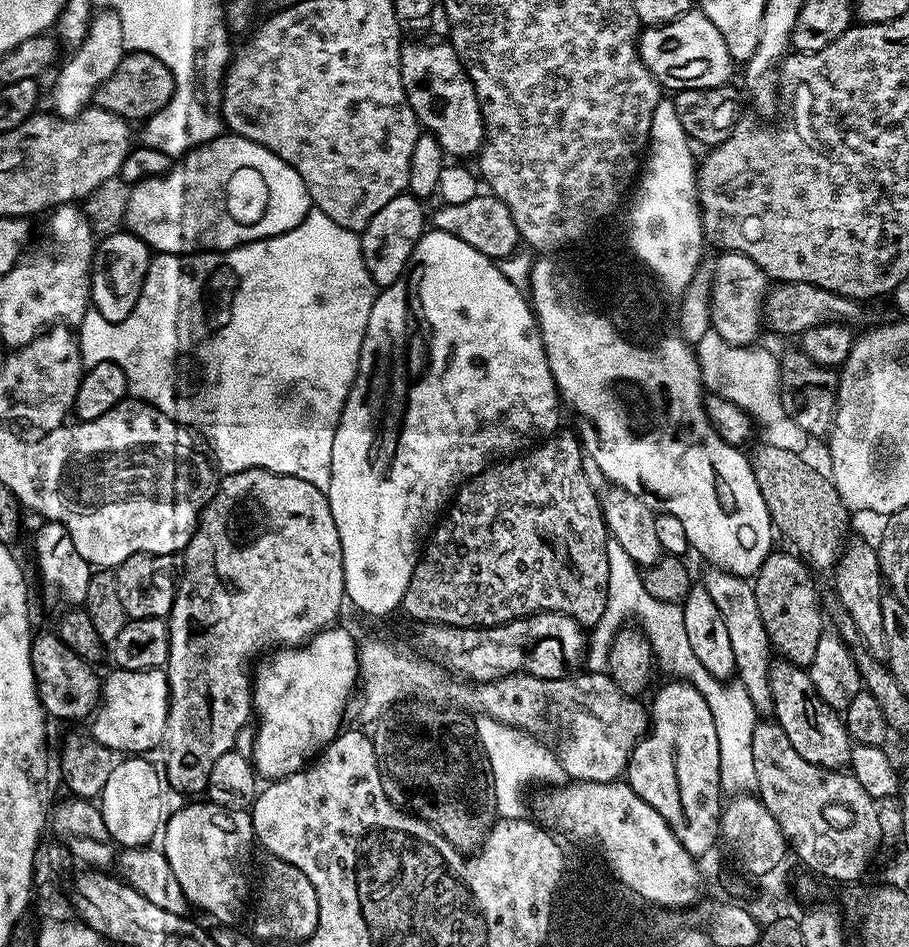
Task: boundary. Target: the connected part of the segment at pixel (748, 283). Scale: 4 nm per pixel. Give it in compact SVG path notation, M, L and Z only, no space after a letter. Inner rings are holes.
M737 252L719 253L716 268L712 273L712 301L710 302L711 331L716 332L726 342L736 346L743 344L752 346L757 343L756 335L762 332L762 313L764 311L764 298L768 295L770 281L750 258Z

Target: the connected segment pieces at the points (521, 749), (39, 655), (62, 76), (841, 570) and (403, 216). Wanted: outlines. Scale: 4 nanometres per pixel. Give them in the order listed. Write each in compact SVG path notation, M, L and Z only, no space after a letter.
M485 719L477 723L476 734L480 737L480 745L488 755L492 767L492 785L496 791L496 811L503 819L519 820L525 815L524 792L520 787L531 780L552 780L558 776L558 756L545 741L535 736L511 728L508 724L500 724L497 720Z
M37 631L32 638L32 669L36 679L36 693L40 705L49 717L57 716L60 720L80 720L91 717L100 702L101 677L89 661L84 660L70 646L60 641L55 631Z
M100 10L92 17L86 30L86 38L75 49L76 52L64 65L59 65L60 73L52 84L52 108L55 115L69 120L74 118L82 109L93 103L98 86L118 70L118 62L126 54L122 38L122 22L118 14L111 10Z
M856 540L847 545L840 553L840 559L834 565L836 572L836 596L845 608L847 619L854 622L859 643L865 644L872 654L884 652L886 634L882 630L882 598L886 594L884 578L880 574L880 563L876 557L876 549L870 543L863 544Z
M411 194L396 196L386 202L386 206L382 206L382 210L378 210L378 214L374 214L363 232L359 233L362 258L377 289L388 288L408 267L410 254L426 231L426 212L424 216L424 208L420 204L423 204L421 197Z

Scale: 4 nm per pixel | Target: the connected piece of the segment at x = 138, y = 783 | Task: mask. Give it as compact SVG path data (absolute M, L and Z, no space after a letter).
M132 754L117 759L114 770L110 770L110 779L98 797L101 816L117 845L143 848L155 841L152 839L160 824L160 784L162 788L162 776L157 765L155 768L143 755Z

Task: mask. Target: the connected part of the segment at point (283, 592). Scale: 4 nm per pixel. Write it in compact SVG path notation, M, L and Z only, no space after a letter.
M251 468L241 472L227 473L219 481L212 501L204 508L204 513L200 516L200 523L196 526L196 533L184 547L182 571L178 576L174 606L168 612L166 620L169 632L169 658L166 665L168 717L162 741L162 749L164 748L162 772L166 777L167 787L169 784L176 792L203 793L207 789L210 770L214 770L214 762L218 762L218 758L222 758L222 754L233 751L238 730L253 719L253 677L250 675L250 669L253 667L254 661L269 650L282 647L295 648L297 645L307 644L313 636L318 635L324 629L333 627L339 621L336 619L340 616L340 607L343 604L346 604L344 555L342 554L342 542L338 538L338 526L334 526L334 514L330 514L330 502L326 493L318 490L318 486L310 486L310 482L302 482L302 478L283 476L265 468Z

